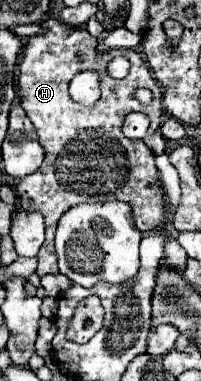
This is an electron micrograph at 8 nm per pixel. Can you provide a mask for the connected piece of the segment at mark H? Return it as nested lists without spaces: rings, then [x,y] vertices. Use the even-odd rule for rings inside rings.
[[[58,18],[44,20],[42,28],[44,32],[30,36],[22,48],[18,96],[38,132],[46,158],[34,174],[24,176],[16,186],[20,206],[42,212],[46,220],[46,240],[38,252],[38,276],[58,272],[54,230],[60,216],[80,202],[122,200],[132,206],[140,232],[166,228],[166,198],[162,186],[158,188],[160,178],[154,166],[154,154],[142,140],[130,140],[122,134],[124,118],[130,112],[144,112],[150,118],[150,132],[156,132],[162,122],[162,92],[148,64],[134,50],[108,50],[98,54],[98,42],[86,28],[66,28]],[[114,56],[126,56],[132,64],[128,76],[122,80],[112,80],[106,74],[106,64]],[[84,70],[98,72],[100,100],[94,106],[76,104],[68,94],[70,80]],[[138,88],[152,90],[154,100],[150,106],[142,106],[134,100],[134,90]]]

